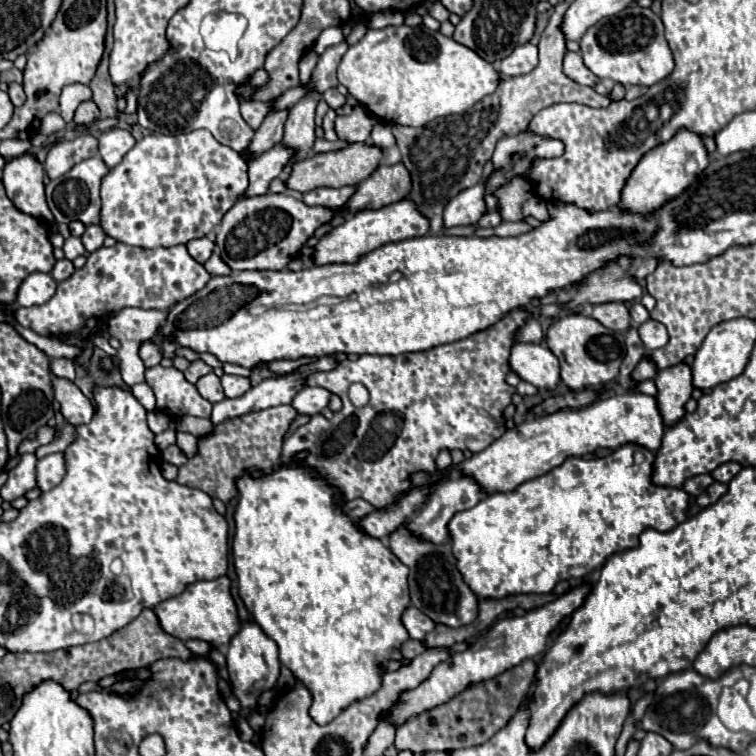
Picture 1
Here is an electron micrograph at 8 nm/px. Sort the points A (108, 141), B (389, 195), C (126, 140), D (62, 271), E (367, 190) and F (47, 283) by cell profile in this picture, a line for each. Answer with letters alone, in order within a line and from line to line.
A C
B E
D
F

